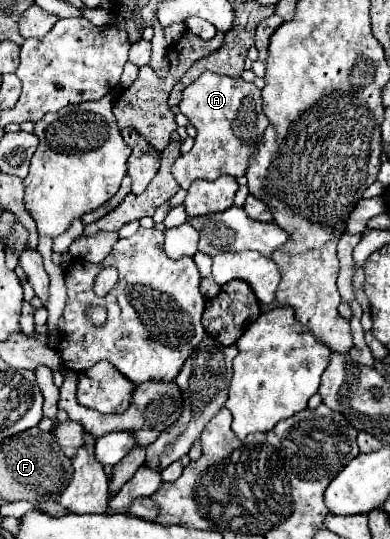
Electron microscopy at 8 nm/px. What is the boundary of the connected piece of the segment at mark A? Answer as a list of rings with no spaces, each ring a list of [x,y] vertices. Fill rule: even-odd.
[[[210,71],[202,73],[202,77],[184,89],[184,97],[178,107],[180,113],[184,113],[196,127],[198,135],[194,139],[194,147],[180,155],[172,165],[172,175],[182,189],[188,189],[194,179],[214,181],[220,175],[244,175],[248,159],[268,127],[260,99],[260,89],[254,83],[248,83],[242,77],[224,77]]]

